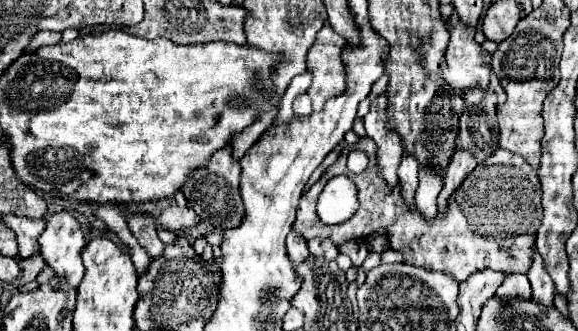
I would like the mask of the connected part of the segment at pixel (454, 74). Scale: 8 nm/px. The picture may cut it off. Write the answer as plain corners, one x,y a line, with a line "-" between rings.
448,19
446,25
450,29
450,43
446,49
448,69
442,73
442,77
456,91
474,87
488,89
492,75
492,53
484,51
482,45
474,41
470,27
462,23
450,27

